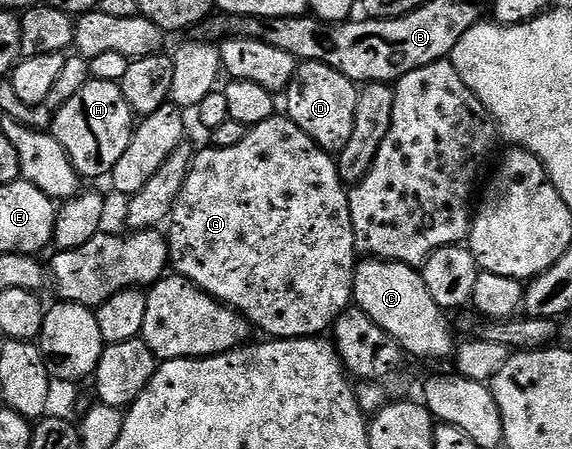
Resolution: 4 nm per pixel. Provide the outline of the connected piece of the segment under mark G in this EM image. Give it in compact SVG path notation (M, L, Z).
M285 115L269 117L264 123L247 128L244 139L236 143L236 147L195 152L190 170L186 172L186 182L176 199L174 209L168 218L168 244L170 246L170 265L177 276L188 279L198 289L204 290L209 297L215 297L224 305L230 306L242 314L255 330L263 329L270 339L289 339L291 337L317 337L325 334L333 326L339 315L351 308L354 300L354 267L356 250L354 248L354 232L352 231L352 215L350 214L350 198L347 186L342 184L335 158L325 153L296 123L292 123Z

